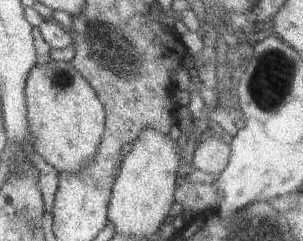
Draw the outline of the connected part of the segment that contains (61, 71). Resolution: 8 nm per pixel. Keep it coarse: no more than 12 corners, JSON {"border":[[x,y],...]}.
{"border":[[51,60],[29,71],[34,151],[58,172],[95,157],[106,113],[88,81]]}

